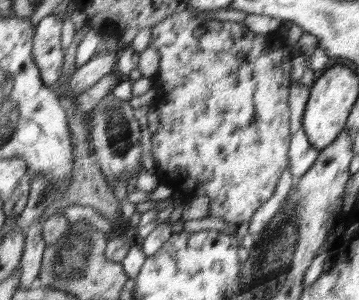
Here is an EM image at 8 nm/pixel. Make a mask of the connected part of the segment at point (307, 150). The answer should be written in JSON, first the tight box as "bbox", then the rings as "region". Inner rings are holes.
{"bbox":[288,129,320,180],"region":[[[298,129],[290,142],[289,157],[291,165],[288,172],[294,180],[300,179],[317,161],[320,150],[314,148],[308,140],[306,133]]]}

